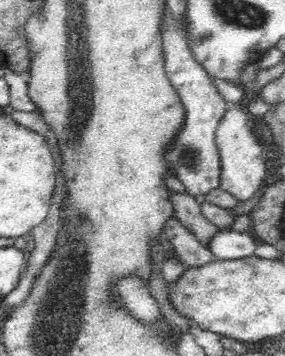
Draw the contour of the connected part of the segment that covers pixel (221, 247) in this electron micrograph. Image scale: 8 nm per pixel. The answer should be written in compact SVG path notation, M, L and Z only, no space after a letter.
M224 229L212 236L208 247L218 260L238 260L238 258L252 256L256 246L248 233Z

